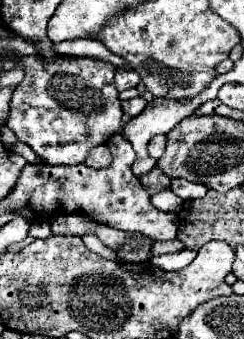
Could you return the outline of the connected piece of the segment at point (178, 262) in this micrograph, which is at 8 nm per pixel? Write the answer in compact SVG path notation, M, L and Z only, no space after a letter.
M185 248L177 253L153 256L150 258L150 263L165 271L175 271L189 265L195 256L197 256L195 250Z

